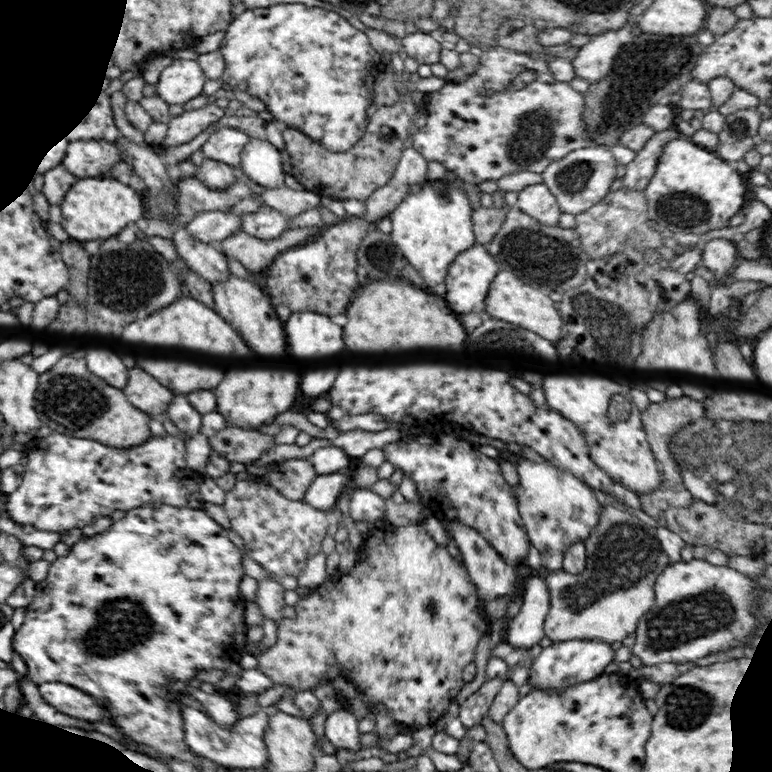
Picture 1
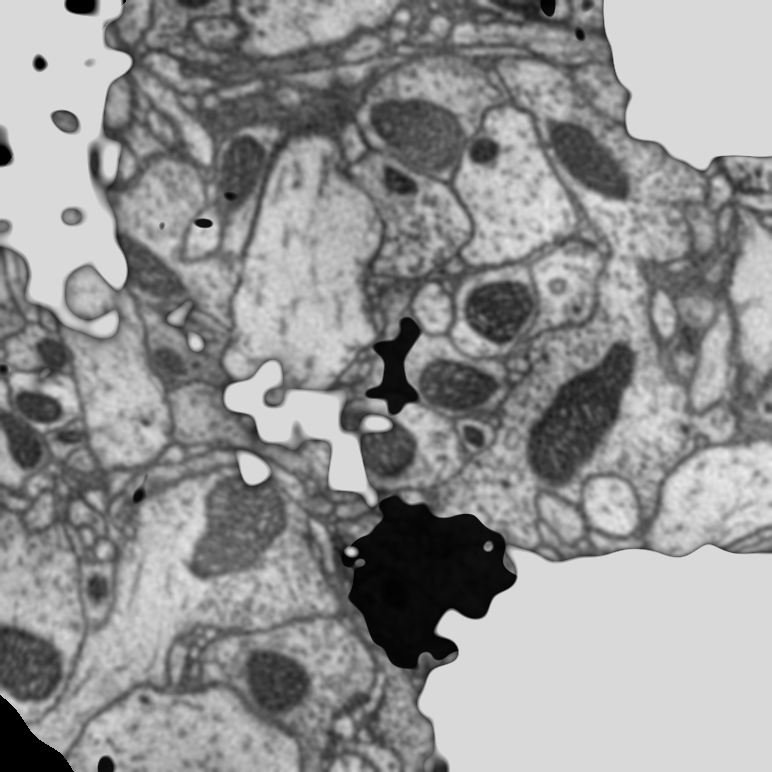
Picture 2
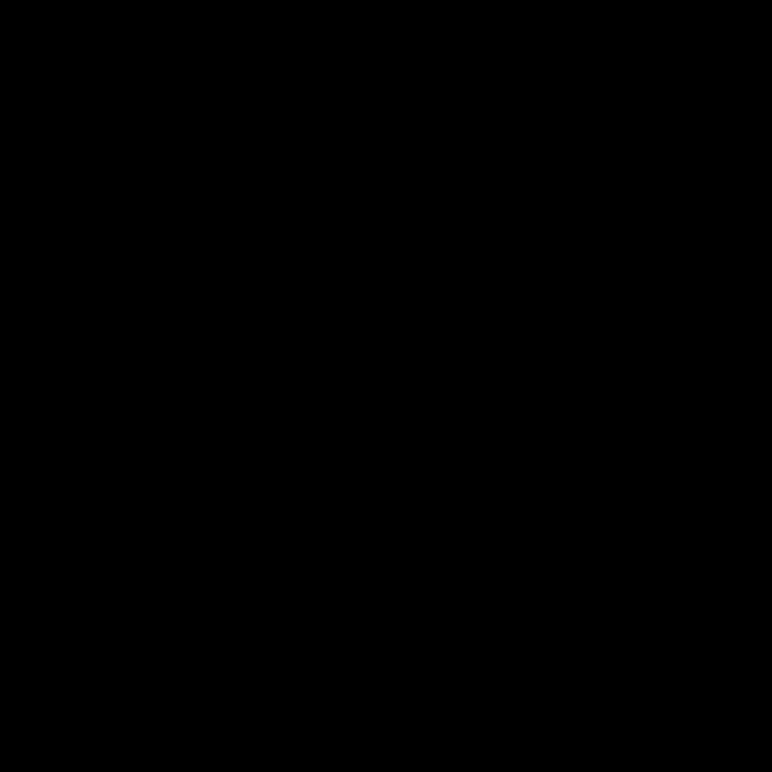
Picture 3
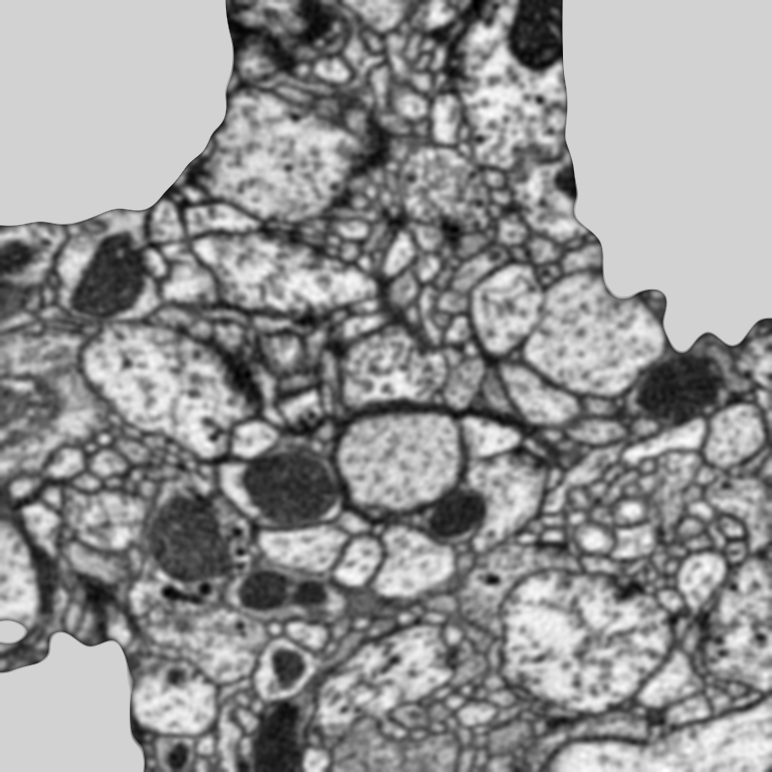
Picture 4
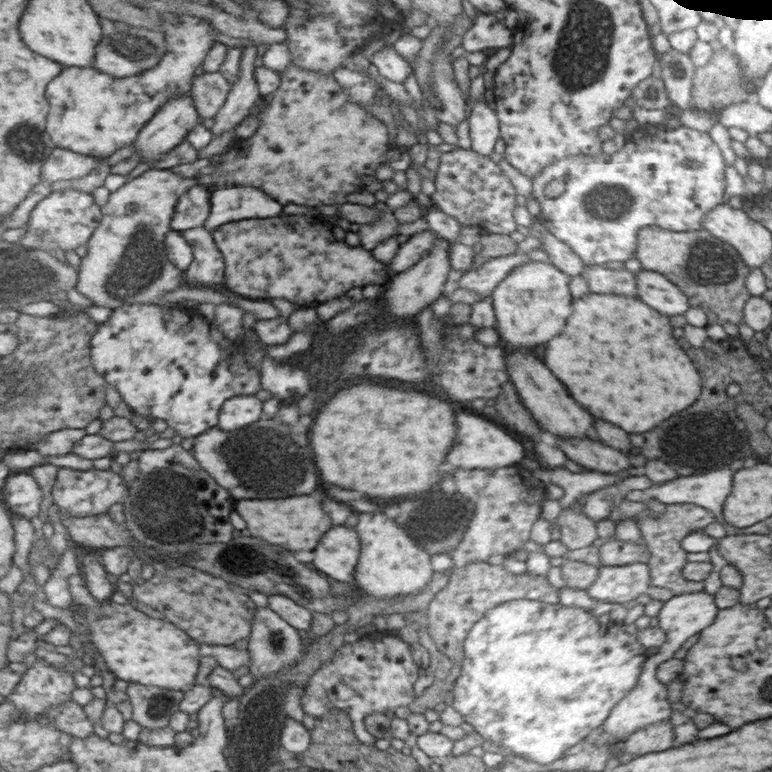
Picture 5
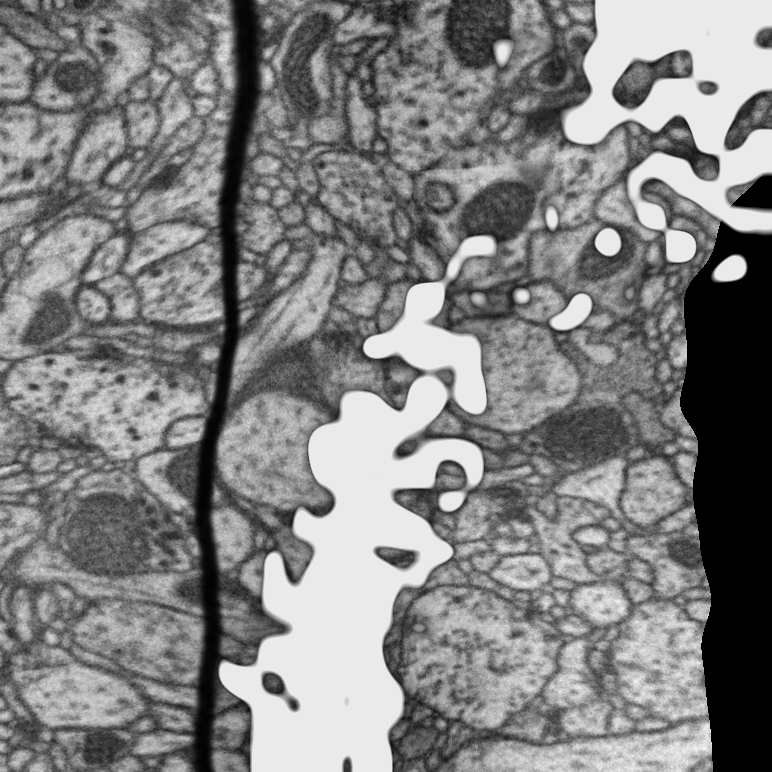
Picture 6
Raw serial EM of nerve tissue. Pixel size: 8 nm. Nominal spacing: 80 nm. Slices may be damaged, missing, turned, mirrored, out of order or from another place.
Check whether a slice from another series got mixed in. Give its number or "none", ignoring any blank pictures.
2

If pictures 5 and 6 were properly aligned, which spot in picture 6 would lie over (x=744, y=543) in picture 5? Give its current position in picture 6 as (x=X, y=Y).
(x=648, y=539)

